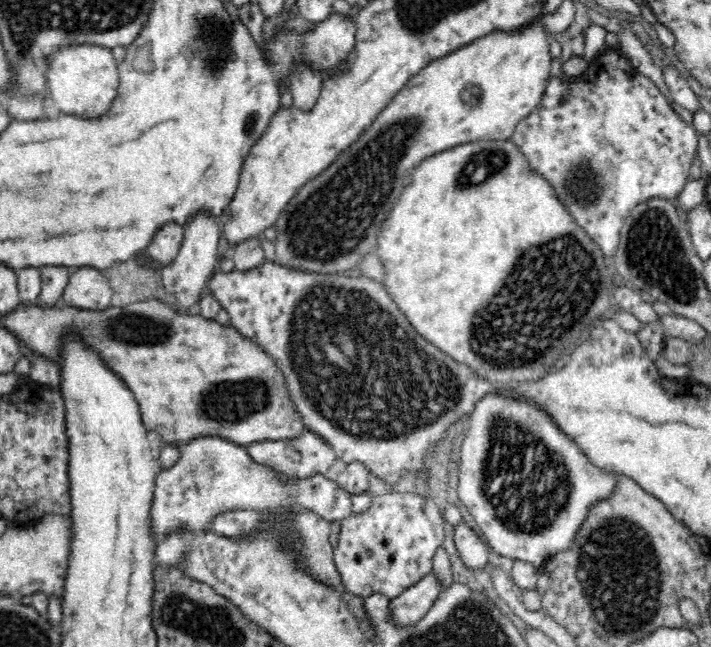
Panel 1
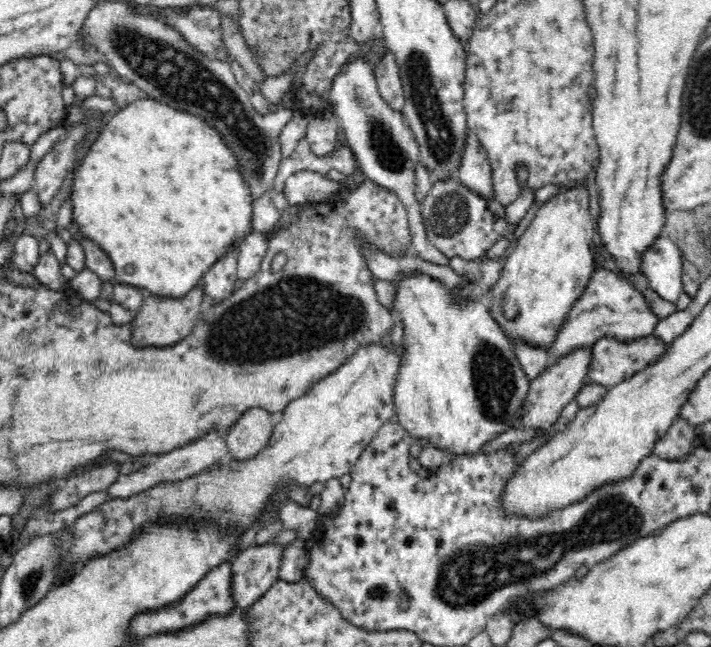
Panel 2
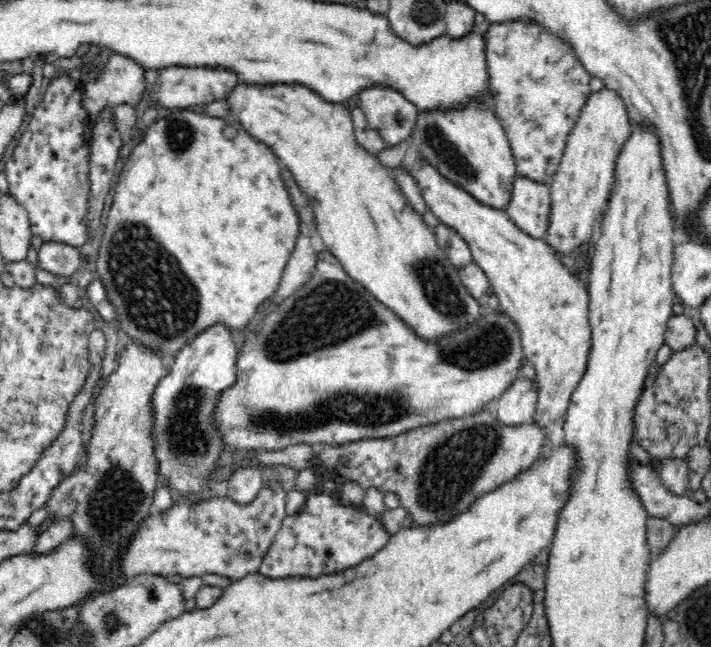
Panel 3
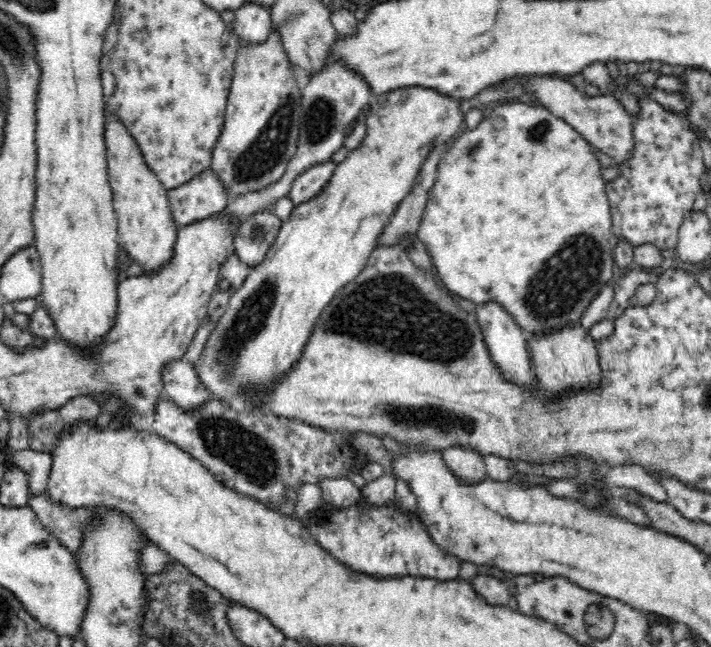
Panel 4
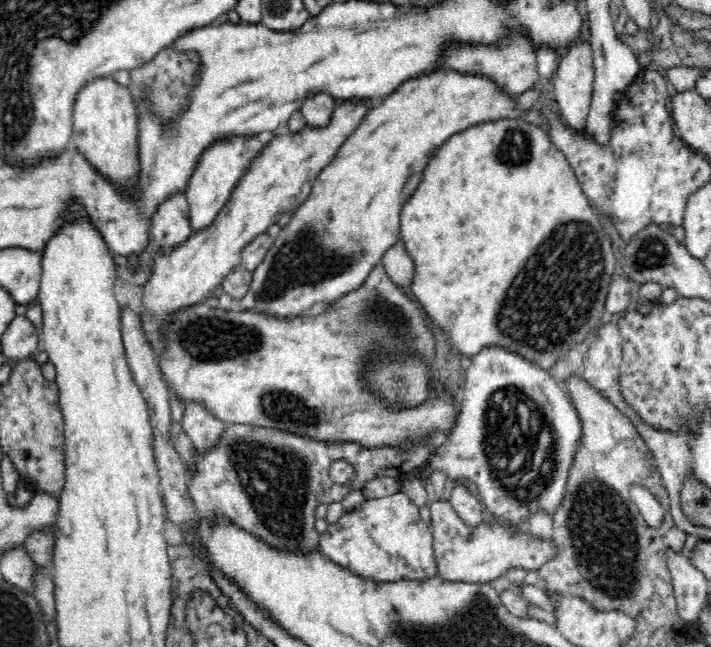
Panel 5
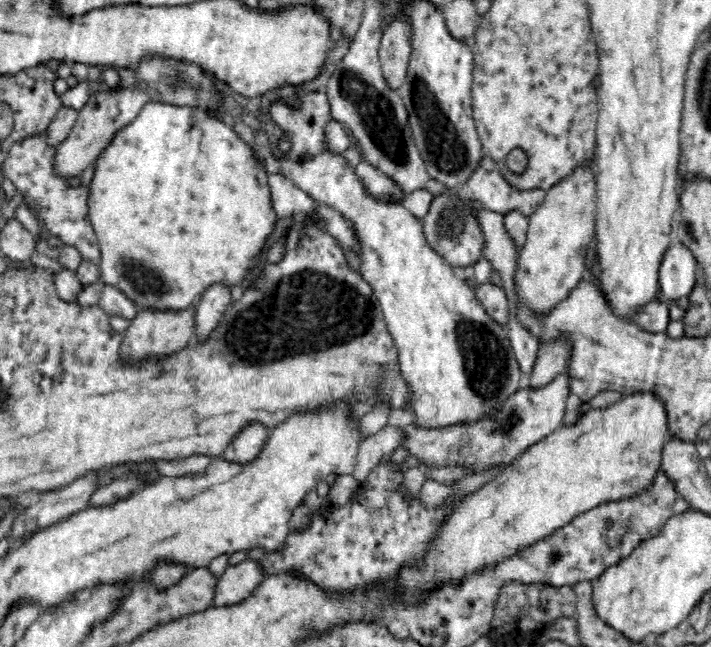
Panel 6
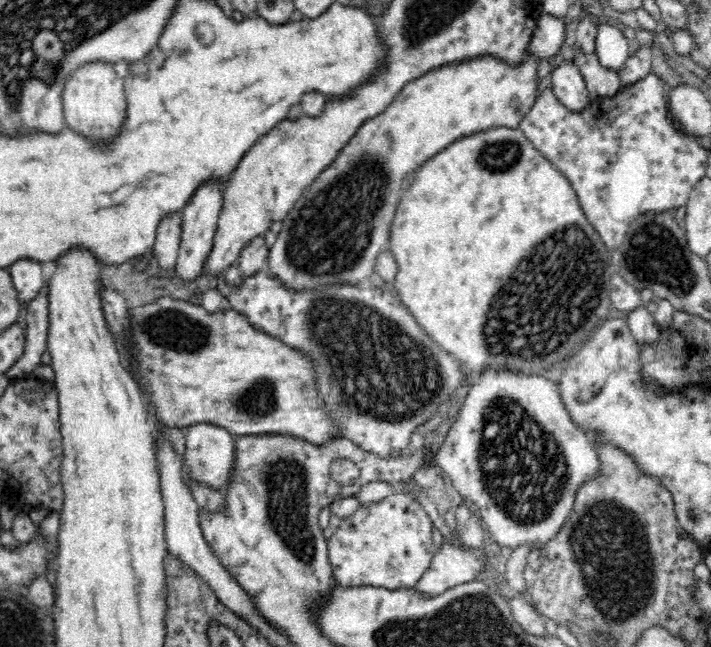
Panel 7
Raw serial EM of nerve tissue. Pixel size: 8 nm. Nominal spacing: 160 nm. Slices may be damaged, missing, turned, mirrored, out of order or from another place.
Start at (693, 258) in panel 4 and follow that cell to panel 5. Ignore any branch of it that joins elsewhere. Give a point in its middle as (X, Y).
(705, 213)

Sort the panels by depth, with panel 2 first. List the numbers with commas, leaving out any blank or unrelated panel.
2, 6, 4, 3, 5, 7, 1

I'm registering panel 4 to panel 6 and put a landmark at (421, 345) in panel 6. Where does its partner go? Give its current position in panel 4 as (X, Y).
(289, 345)

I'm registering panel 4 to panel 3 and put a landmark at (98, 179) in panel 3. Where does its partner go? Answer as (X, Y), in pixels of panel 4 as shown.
(612, 179)

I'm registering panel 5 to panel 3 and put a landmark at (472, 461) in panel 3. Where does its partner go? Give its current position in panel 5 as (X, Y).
(238, 461)

